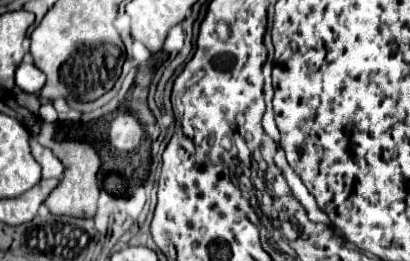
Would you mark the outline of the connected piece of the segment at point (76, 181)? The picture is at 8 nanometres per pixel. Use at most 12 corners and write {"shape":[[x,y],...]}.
{"shape":[[83,141],[51,143],[63,179],[45,205],[93,217],[99,155]]}

